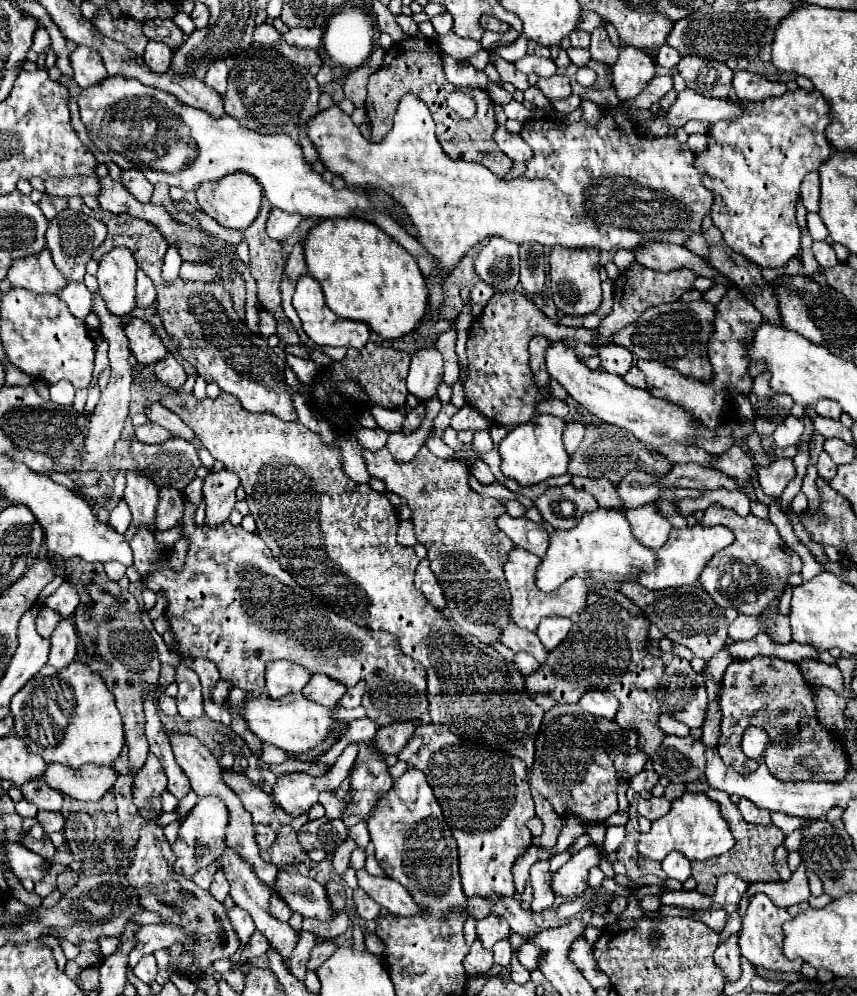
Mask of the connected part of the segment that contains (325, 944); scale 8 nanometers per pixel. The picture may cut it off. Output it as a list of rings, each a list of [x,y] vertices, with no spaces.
[[[319,941],[317,943],[317,947],[313,949],[313,953],[311,953],[311,959],[309,959],[309,969],[319,969],[319,965],[321,963],[325,963],[335,951],[337,951],[337,943],[335,941]]]

